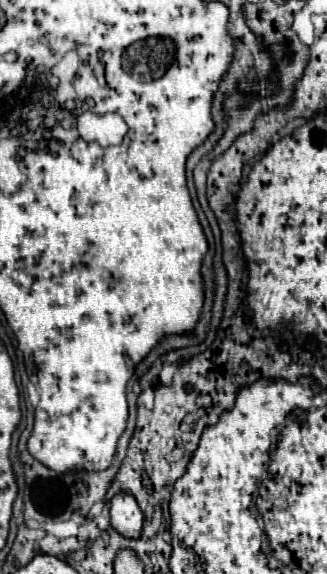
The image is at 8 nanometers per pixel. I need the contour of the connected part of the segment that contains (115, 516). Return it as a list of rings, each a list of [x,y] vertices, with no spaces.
[[[119,492],[117,496],[111,498],[109,506],[111,506],[113,528],[123,536],[137,538],[141,534],[141,526],[143,526],[143,512],[141,512],[137,500],[127,492]]]

